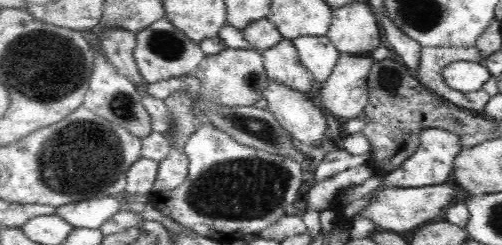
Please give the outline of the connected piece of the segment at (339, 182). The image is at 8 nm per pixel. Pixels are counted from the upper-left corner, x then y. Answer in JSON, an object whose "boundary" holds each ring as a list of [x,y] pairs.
{"boundary":[[[357,166],[330,178],[316,182],[308,193],[308,208],[324,212],[330,209],[330,204],[337,196],[338,192],[345,190],[349,186],[361,184],[370,178],[374,170],[369,166]]]}

